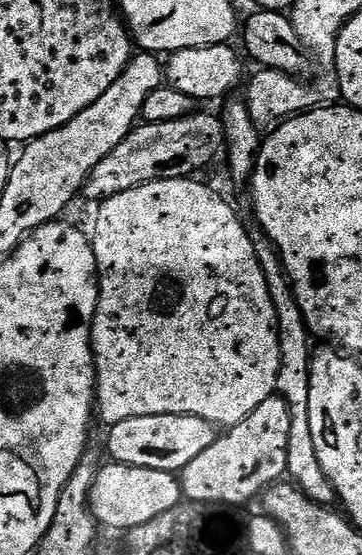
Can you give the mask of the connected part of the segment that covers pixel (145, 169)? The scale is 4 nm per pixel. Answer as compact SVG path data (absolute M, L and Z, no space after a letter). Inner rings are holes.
M194 113L187 117L179 117L175 121L159 121L158 123L142 122L129 132L129 136L87 177L83 188L84 198L89 198L93 205L100 204L102 199L110 199L119 193L127 193L127 189L135 189L139 185L154 183L160 179L187 179L196 176L217 154L222 154L225 147L225 129L220 118L214 115Z

